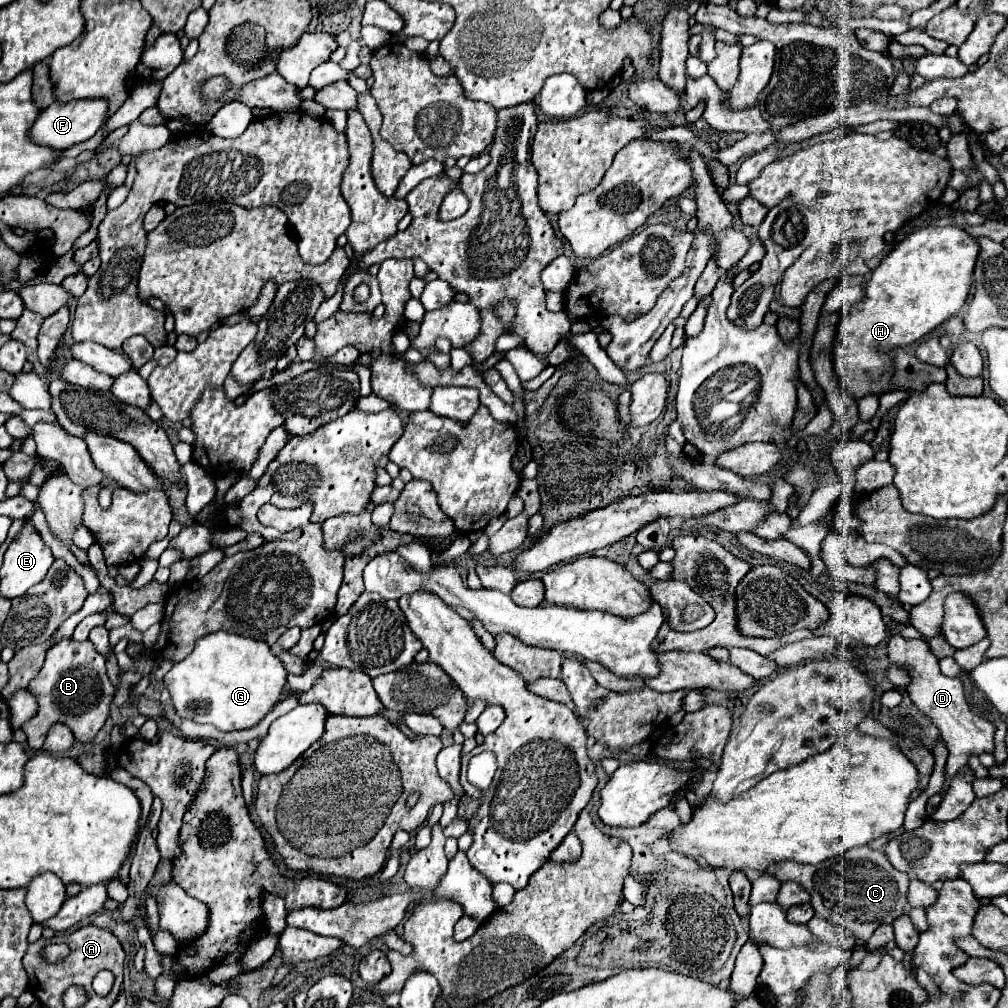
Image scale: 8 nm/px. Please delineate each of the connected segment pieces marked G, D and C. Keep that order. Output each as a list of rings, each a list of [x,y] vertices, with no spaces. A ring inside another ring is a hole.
[[[214,632],[200,638],[190,656],[184,658],[182,662],[176,662],[172,670],[164,676],[164,688],[170,692],[172,708],[180,718],[198,724],[212,724],[222,732],[256,726],[278,704],[284,686],[286,686],[286,668],[270,652],[270,648],[260,640],[244,638],[230,632]]]
[[[892,636],[888,646],[888,656],[894,664],[902,664],[908,668],[912,682],[906,686],[912,702],[928,716],[932,718],[934,726],[940,730],[950,756],[944,766],[944,780],[950,782],[950,778],[968,762],[968,756],[982,754],[982,752],[994,752],[994,724],[974,714],[966,702],[964,696],[964,684],[958,678],[948,678],[938,668],[938,658],[930,652],[928,644],[924,640],[906,640],[902,636]]]
[[[868,846],[852,848],[842,856],[824,860],[816,866],[782,862],[772,866],[768,872],[774,872],[780,882],[794,880],[804,886],[812,896],[810,904],[814,912],[828,922],[850,930],[860,942],[866,942],[878,926],[892,924],[908,904],[906,892],[910,878],[904,872],[894,870],[880,850],[872,850]]]

